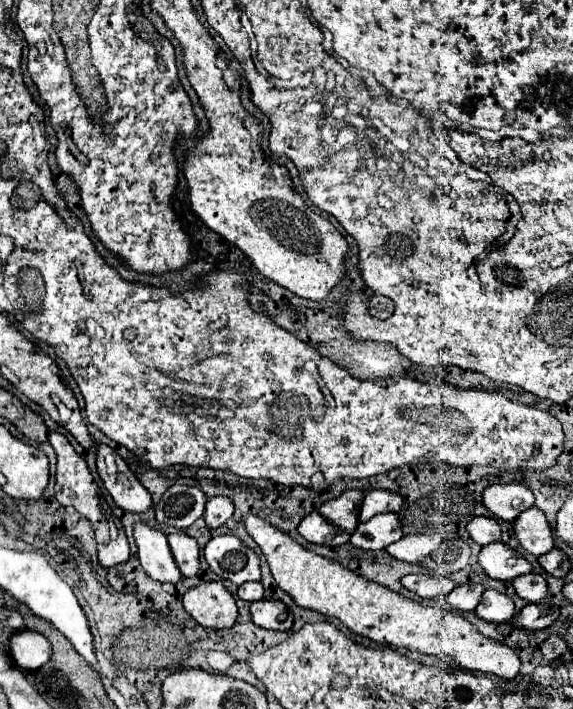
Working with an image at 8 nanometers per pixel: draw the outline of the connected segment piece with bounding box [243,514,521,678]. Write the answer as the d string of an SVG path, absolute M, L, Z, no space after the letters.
M249 514L243 518L243 524L263 550L277 586L291 594L299 606L335 616L349 630L379 644L407 646L411 650L421 650L435 656L453 656L463 670L471 672L485 672L501 678L517 676L521 668L519 656L507 644L479 634L479 630L475 630L475 626L457 610L423 606L417 600L405 598L399 592L379 586L377 582L371 582L353 570L343 568L339 562L303 548L287 532L271 526L259 516Z

